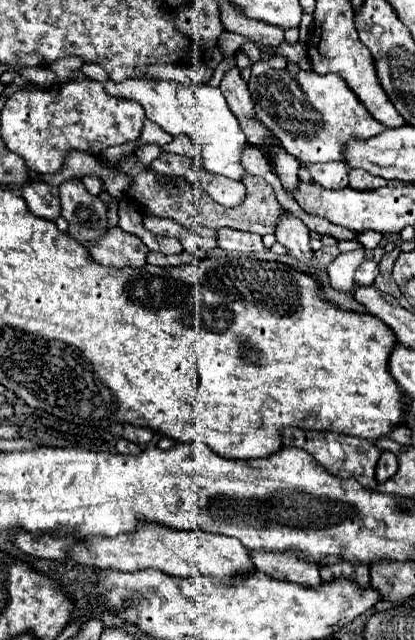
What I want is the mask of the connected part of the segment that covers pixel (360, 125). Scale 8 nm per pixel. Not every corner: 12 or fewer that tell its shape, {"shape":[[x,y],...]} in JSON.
{"shape":[[255,63],[257,119],[301,163],[385,125],[337,73]]}

